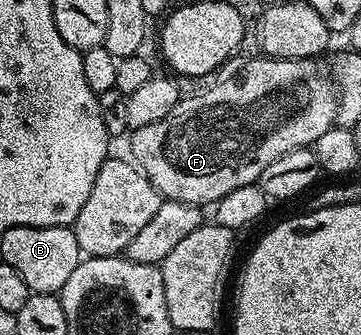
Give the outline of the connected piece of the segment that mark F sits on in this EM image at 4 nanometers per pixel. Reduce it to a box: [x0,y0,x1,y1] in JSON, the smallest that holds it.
[128,55,337,207]

